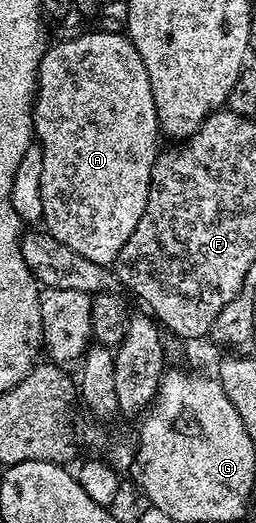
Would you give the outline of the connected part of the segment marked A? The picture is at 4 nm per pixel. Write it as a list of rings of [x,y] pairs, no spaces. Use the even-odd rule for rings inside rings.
[[[123,32],[120,33],[84,33],[81,37],[72,37],[69,41],[49,44],[42,55],[40,70],[36,76],[36,99],[32,106],[32,127],[38,142],[38,156],[41,163],[42,225],[46,232],[58,243],[66,243],[70,251],[91,259],[93,263],[111,266],[116,256],[126,247],[126,239],[134,235],[142,211],[146,211],[146,199],[152,182],[152,168],[156,162],[158,146],[156,137],[161,136],[160,124],[156,118],[154,95],[150,91],[150,75],[146,75],[146,63],[138,55],[134,43]]]

